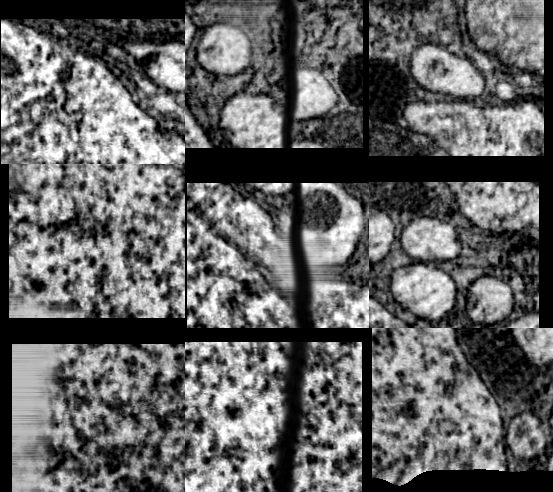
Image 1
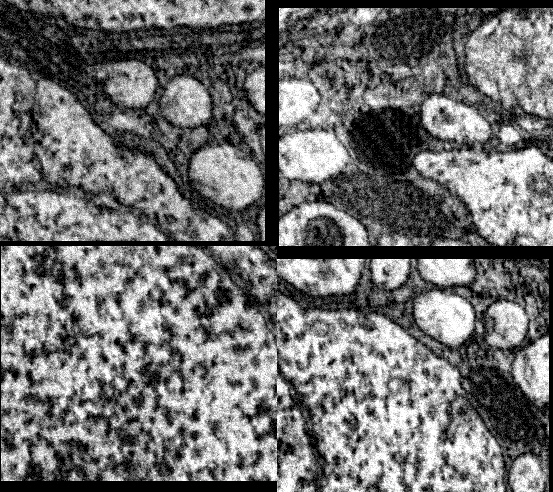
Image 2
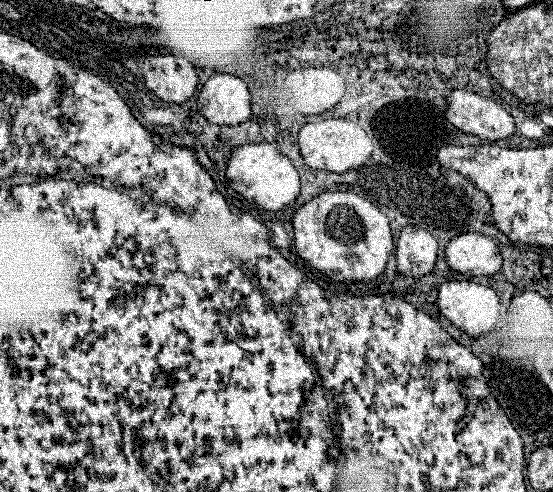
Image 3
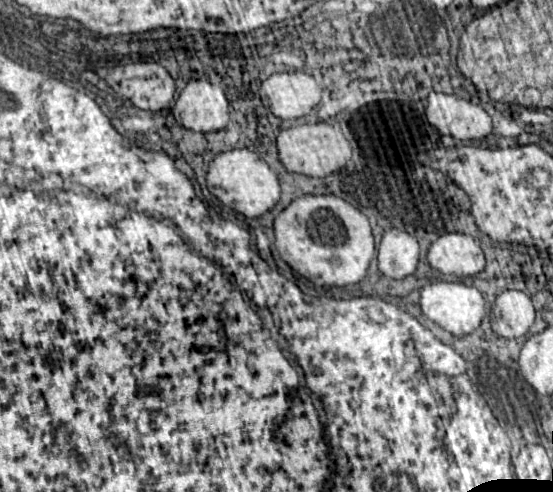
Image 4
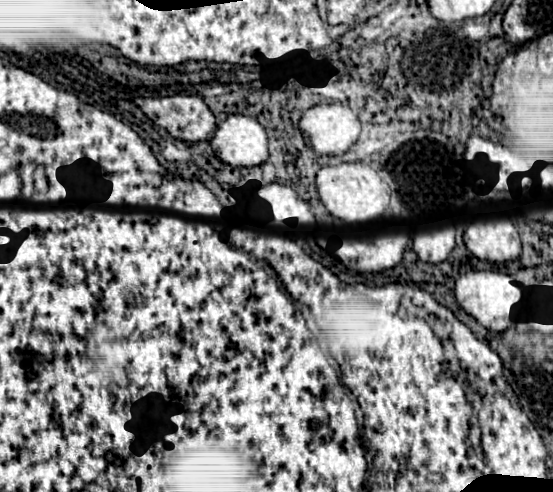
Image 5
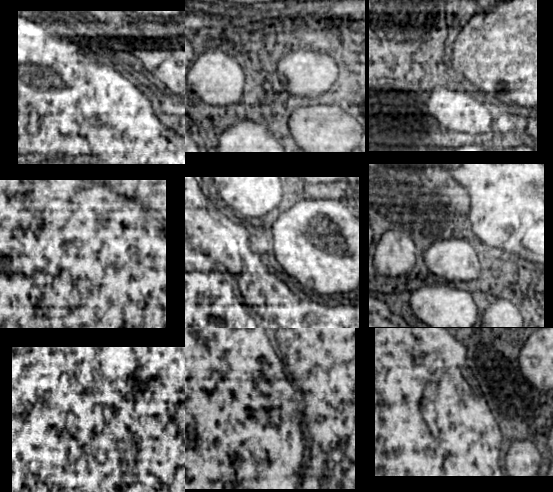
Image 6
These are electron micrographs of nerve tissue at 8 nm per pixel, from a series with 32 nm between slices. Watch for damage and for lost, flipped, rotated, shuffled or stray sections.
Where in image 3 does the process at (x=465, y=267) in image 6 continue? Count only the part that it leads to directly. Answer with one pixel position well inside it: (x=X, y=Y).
(x=472, y=255)

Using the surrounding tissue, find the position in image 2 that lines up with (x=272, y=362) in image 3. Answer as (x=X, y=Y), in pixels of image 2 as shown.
(x=257, y=355)

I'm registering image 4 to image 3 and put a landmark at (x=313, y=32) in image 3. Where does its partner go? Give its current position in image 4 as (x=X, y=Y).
(x=286, y=36)

